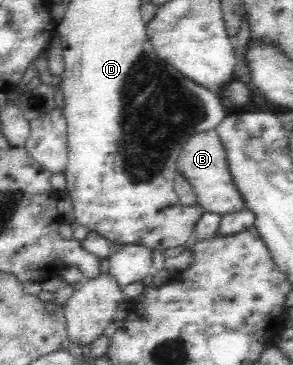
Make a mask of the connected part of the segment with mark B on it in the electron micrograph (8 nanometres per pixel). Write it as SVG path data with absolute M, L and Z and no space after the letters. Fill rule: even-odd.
M214 130L195 134L183 146L181 154L176 162L176 172L185 177L195 189L198 204L204 212L213 212L225 215L239 212L244 209L243 199L237 192L236 186L231 180L228 166L226 165L225 149L221 147L219 136Z

